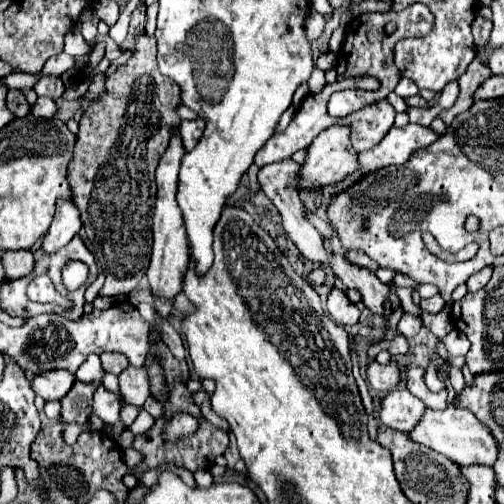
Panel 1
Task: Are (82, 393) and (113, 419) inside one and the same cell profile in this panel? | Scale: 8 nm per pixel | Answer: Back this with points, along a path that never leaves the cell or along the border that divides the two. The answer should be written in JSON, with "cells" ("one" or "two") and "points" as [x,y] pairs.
{"cells":"two","points":[[93,412],[93,396],[99,384]]}

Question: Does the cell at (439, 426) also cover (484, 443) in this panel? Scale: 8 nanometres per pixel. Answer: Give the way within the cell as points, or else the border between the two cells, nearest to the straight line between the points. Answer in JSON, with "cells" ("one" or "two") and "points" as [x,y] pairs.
{"cells":"one","points":[[465,433]]}

